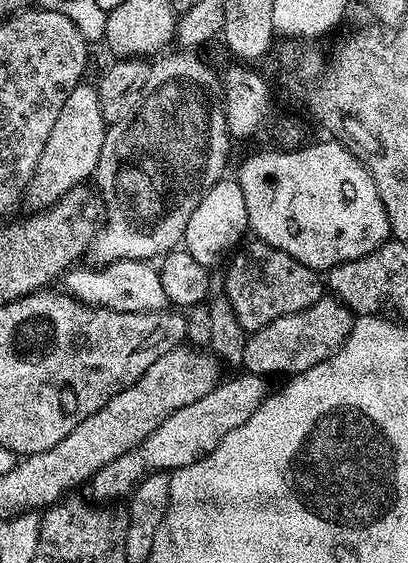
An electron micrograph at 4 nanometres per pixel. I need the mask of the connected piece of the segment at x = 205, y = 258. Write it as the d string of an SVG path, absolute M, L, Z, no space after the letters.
M223 178L216 186L209 188L200 198L200 206L192 210L192 218L188 218L184 247L200 266L214 270L218 263L225 261L243 243L250 223L248 222L248 206L244 206L244 190L240 190L237 179Z

